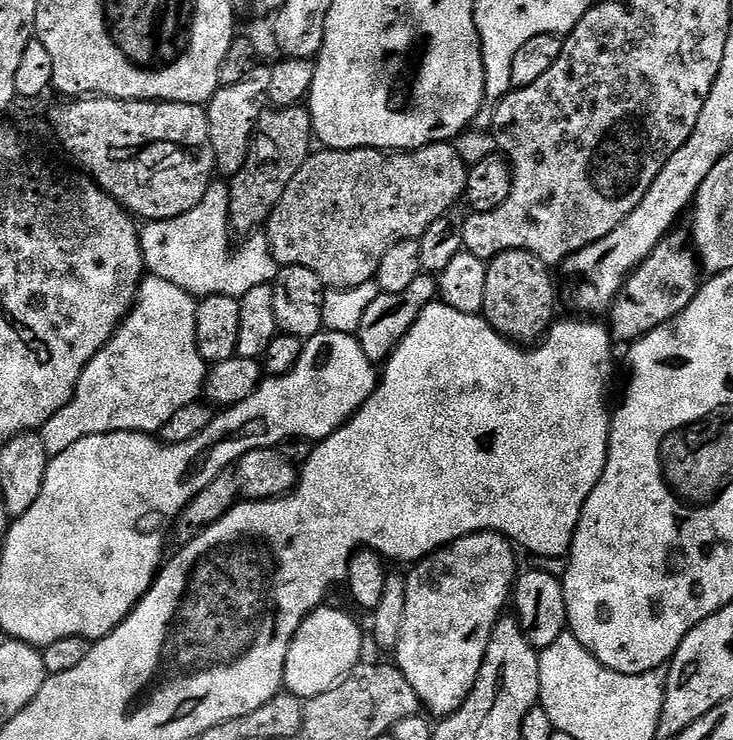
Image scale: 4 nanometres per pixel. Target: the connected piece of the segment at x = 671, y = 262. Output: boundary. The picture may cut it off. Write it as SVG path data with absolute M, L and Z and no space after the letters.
M680 230L673 231L665 236L661 244L648 255L646 260L628 275L627 282L616 295L616 301L613 302L606 316L606 327L612 333L613 341L617 345L628 346L642 339L646 334L650 334L658 326L670 322L678 314L682 314L682 310L686 310L686 306L690 306L690 302L695 298L701 283L702 269L695 251L686 243L685 233L683 236Z

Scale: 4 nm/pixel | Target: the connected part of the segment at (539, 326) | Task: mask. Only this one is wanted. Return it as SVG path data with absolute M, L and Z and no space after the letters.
M506 250L487 261L486 302L482 313L488 325L514 344L532 346L548 335L556 316L558 284L552 281L549 265L526 250Z

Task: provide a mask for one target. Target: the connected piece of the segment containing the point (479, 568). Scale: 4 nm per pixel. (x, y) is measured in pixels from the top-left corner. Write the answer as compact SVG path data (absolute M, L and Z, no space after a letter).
M475 532L458 538L438 551L430 553L407 573L406 618L402 618L402 634L394 650L394 663L400 673L414 686L421 705L433 717L453 716L466 702L482 670L486 646L490 642L492 627L505 615L504 603L509 603L514 592L517 549L512 541L497 532Z

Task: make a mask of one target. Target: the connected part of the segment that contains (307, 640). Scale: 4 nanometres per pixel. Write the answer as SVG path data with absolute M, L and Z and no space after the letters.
M321 606L309 612L307 618L302 622L302 626L298 626L298 634L294 634L294 638L290 642L290 650L286 654L286 666L284 667L284 688L291 692L293 696L299 696L301 701L307 702L312 700L318 694L326 694L326 690L334 690L334 686L339 684L344 677L349 676L353 670L361 663L360 655L364 652L364 640L366 644L366 632L360 629L360 624L348 612L343 612L340 608L328 608L329 606Z

